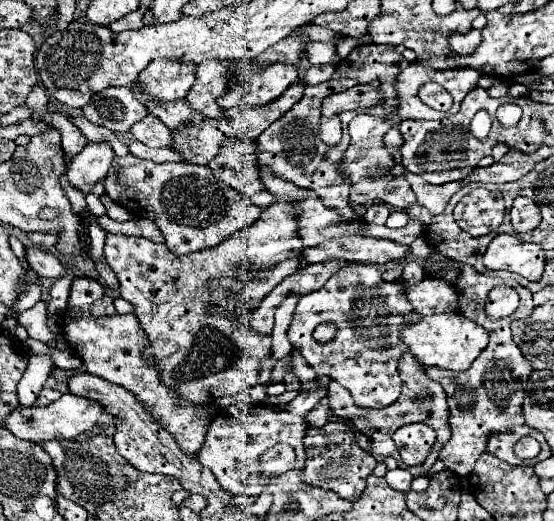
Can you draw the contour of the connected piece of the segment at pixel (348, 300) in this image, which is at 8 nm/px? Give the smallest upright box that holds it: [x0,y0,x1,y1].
[287,262,413,408]

